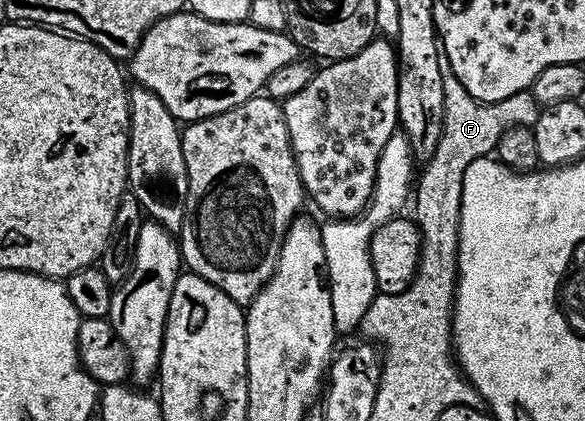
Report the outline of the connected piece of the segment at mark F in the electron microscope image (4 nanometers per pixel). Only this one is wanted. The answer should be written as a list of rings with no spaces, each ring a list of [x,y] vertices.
[[[442,47],[437,50],[439,59],[441,83],[444,91],[444,124],[442,125],[442,134],[440,142],[436,146],[432,156],[423,165],[421,176],[417,177],[416,184],[422,190],[463,190],[463,172],[464,168],[468,168],[474,157],[489,157],[496,149],[500,136],[506,129],[515,124],[527,124],[533,126],[538,119],[540,109],[539,103],[536,102],[531,91],[521,90],[515,96],[510,96],[507,100],[501,102],[484,103],[476,101],[470,96],[467,89],[459,82],[459,78],[451,70],[448,63],[447,53]]]

